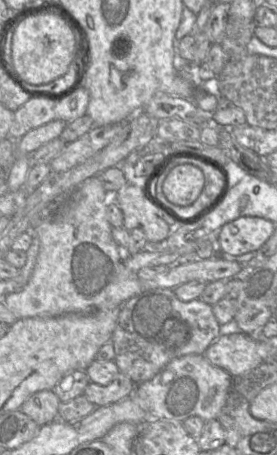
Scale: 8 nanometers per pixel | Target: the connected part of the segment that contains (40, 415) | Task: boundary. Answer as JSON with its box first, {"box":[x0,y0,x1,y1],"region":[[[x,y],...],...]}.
{"box":[20,390,60,427],"region":[[[42,390],[29,396],[20,409],[41,427],[53,420],[60,419],[59,404],[60,399],[53,390]]]}

